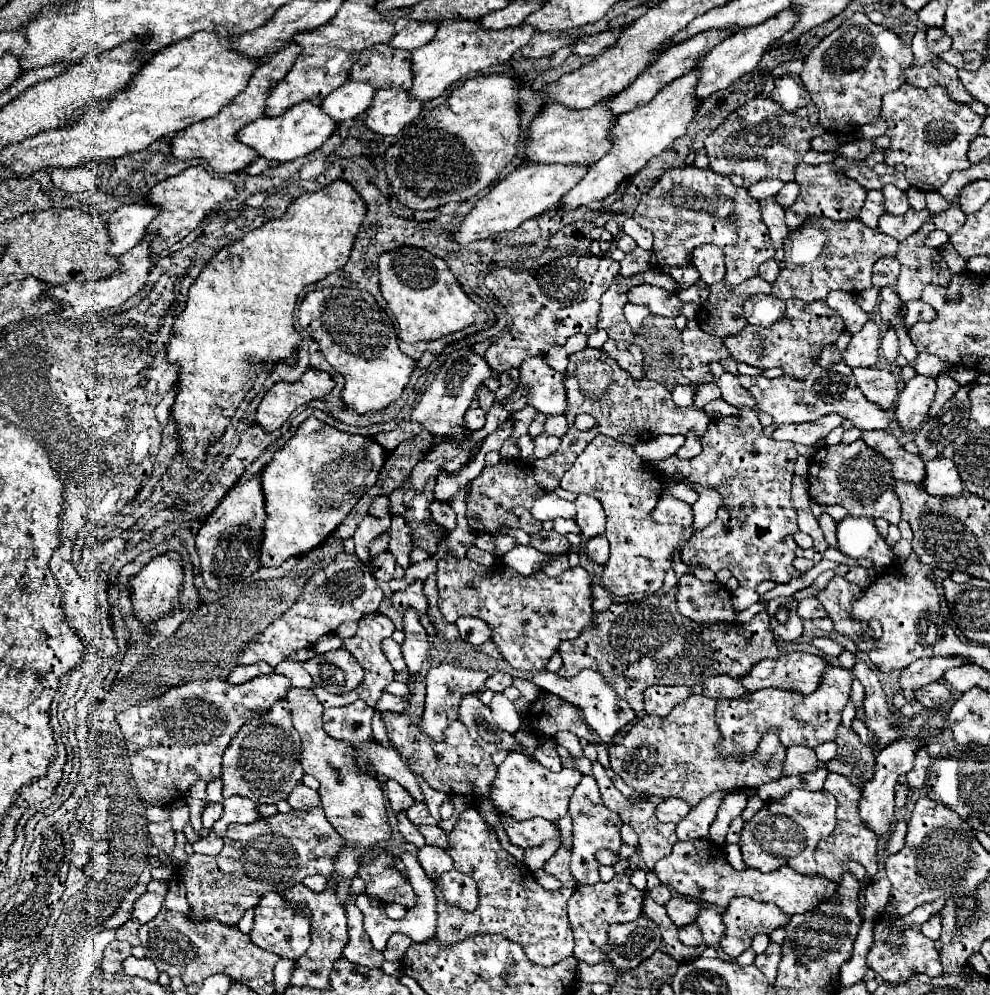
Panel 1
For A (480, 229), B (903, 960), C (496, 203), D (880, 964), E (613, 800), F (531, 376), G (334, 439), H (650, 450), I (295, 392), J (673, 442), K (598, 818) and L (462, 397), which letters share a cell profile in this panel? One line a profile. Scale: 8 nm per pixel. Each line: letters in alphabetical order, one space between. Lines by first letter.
A C
B D
E
F
G
H J
I
K
L

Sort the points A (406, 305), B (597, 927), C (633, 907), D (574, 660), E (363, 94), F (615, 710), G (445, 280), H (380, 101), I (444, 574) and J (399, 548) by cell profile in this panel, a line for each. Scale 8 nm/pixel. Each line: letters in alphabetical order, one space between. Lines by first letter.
A G
B C
D
E
F
H
I
J

